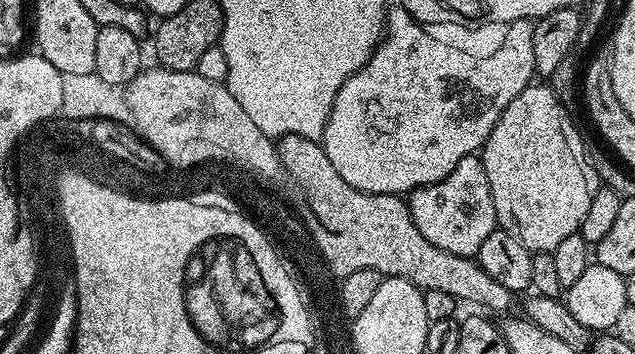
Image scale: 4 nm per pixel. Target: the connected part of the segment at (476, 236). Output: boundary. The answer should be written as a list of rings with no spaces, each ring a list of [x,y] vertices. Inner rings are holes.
[[[478,155],[460,159],[460,163],[456,163],[448,175],[444,175],[444,179],[414,190],[409,194],[408,204],[412,223],[416,223],[420,235],[424,235],[432,247],[440,247],[440,251],[448,251],[452,255],[477,258],[480,247],[484,247],[484,239],[488,239],[488,235],[498,228],[496,207],[492,203],[492,187],[488,187],[488,175],[484,175],[484,163]]]

